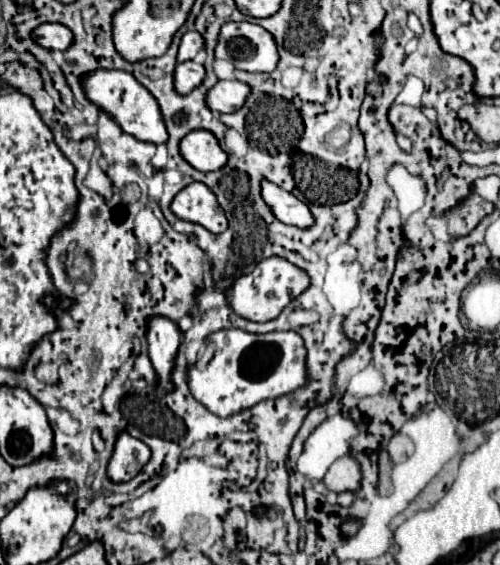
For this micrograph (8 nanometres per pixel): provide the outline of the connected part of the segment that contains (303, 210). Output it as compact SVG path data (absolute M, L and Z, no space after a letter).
M263 180L263 200L271 206L277 220L283 224L291 224L297 228L309 228L313 226L313 214L305 202L295 198L291 192L281 190L279 186Z

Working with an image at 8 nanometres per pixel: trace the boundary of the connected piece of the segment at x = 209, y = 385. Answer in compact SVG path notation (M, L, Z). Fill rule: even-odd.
M231 328L211 334L209 340L215 346L215 354L205 368L191 366L189 386L191 394L221 418L249 410L263 400L287 396L307 384L307 348L297 332L247 334L245 330Z

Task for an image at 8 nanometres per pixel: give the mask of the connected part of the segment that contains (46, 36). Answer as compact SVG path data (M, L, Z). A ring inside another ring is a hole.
M43 24L37 30L33 30L31 36L47 50L65 52L73 44L73 32L63 24Z

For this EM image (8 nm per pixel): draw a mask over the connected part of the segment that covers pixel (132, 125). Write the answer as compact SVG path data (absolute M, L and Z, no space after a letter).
M123 70L91 72L85 78L85 92L87 92L87 98L91 102L95 102L97 106L101 106L105 112L109 112L127 134L135 136L137 140L151 142L155 146L167 142L169 134L167 134L167 128L165 128L165 122L163 122L163 116L159 110L159 102L143 84L139 84L135 80L133 74L123 72Z

